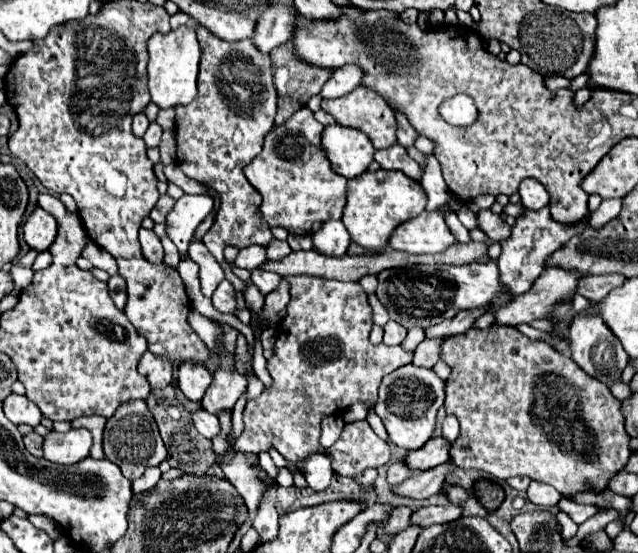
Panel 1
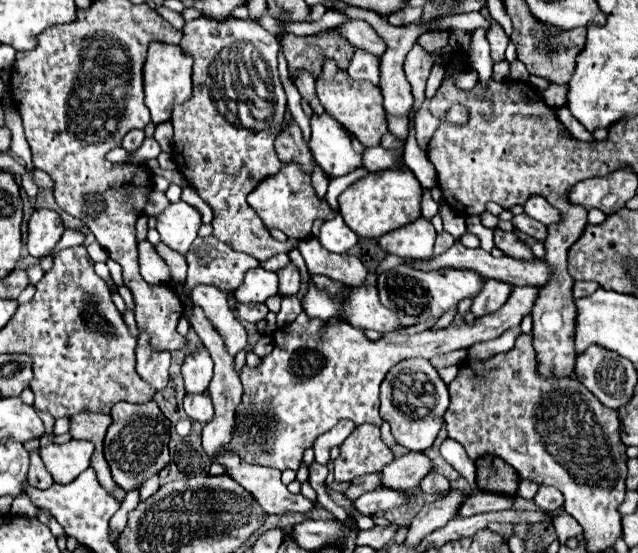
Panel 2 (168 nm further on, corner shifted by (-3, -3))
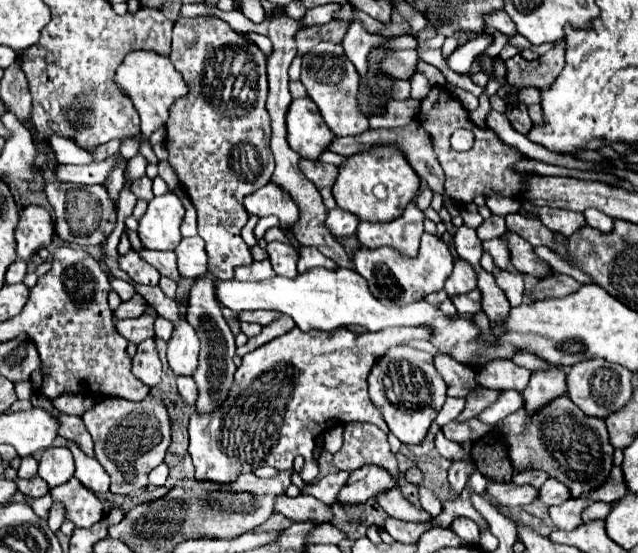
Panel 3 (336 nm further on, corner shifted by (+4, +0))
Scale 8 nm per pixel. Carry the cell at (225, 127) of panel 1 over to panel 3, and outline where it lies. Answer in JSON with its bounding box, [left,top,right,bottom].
[166,15,274,281]

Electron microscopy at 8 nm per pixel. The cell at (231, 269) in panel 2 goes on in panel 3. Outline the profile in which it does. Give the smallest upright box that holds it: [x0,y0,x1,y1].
[174,235,208,279]

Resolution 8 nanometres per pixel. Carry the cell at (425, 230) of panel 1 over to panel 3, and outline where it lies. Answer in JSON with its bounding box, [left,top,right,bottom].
[356,203,424,257]

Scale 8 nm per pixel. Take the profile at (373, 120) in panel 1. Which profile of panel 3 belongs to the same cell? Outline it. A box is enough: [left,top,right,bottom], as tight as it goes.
[302,43,370,135]

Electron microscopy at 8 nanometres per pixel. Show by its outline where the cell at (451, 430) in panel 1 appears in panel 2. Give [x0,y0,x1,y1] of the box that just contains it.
[441,438,477,490]

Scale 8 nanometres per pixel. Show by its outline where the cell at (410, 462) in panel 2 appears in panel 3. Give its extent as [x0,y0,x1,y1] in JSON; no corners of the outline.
[338,465,398,505]

